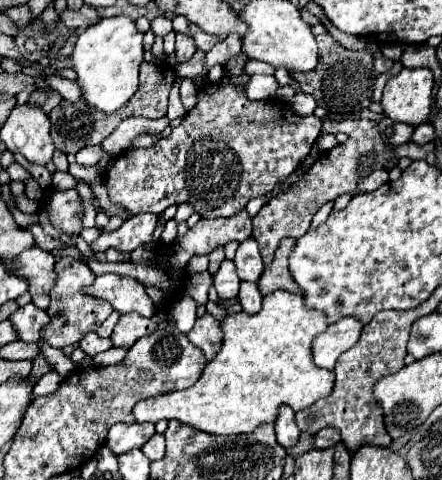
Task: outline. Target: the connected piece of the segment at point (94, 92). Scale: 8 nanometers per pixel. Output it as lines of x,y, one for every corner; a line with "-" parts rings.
108,17
88,27
78,37
70,55
72,69
76,71
76,83
82,91
82,101
104,113
114,113
124,107
128,99
136,93
142,53
142,33
136,29
130,17

